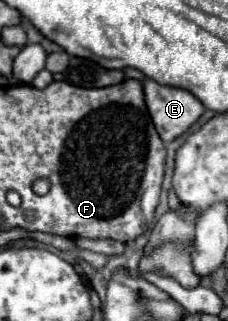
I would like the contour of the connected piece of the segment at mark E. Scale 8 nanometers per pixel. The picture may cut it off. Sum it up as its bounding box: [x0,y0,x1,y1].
[143,79,205,143]

